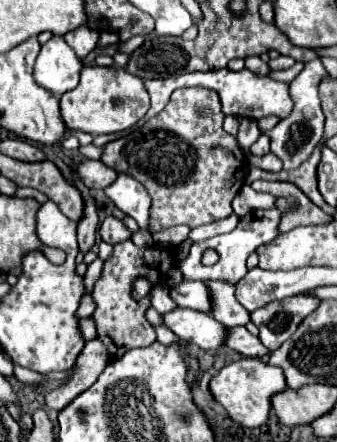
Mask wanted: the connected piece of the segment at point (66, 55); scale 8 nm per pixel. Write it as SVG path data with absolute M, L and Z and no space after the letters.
M54 36L42 46L36 58L34 80L38 82L38 86L60 98L64 92L78 86L80 70L82 62L74 54L74 50L64 42L62 36Z

